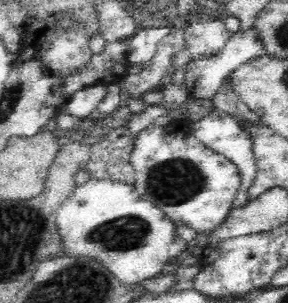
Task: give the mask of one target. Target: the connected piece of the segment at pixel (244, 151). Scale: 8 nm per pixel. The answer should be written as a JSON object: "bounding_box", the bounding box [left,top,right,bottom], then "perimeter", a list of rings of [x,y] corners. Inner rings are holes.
{"bounding_box":[188,108,258,208],"perimeter":[[[216,108],[210,114],[200,118],[200,120],[190,122],[188,130],[199,142],[202,142],[202,145],[206,145],[208,149],[217,154],[222,154],[238,168],[241,176],[241,186],[233,206],[235,208],[244,208],[244,206],[248,205],[250,202],[249,189],[253,186],[258,171],[257,160],[253,152],[253,136],[250,135],[249,130],[245,130],[243,124],[234,115]]]}

